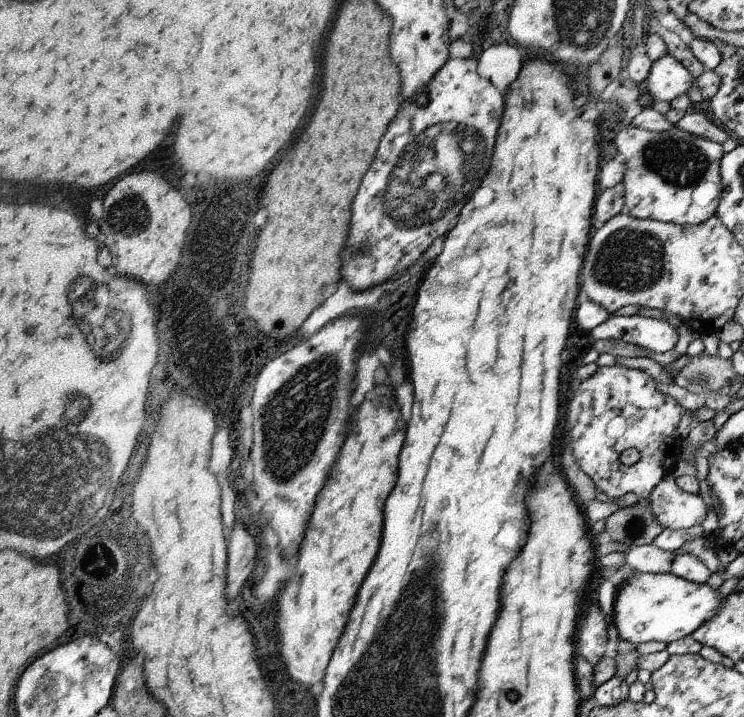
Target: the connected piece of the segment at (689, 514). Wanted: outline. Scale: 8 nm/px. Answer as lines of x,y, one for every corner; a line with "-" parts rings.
671,474
655,486
649,506
663,530
689,530
693,526
701,526
709,510
699,494
683,492

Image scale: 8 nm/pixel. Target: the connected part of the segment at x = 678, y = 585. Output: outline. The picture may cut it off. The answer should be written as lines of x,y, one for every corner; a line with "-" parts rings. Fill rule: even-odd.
679,554
671,560
669,574
641,574
635,572
619,588
613,600
613,626
621,640
631,644
641,644
649,640
675,642
693,636
699,626
705,626
723,610
727,598
719,596
719,588
711,588
707,580
709,570
701,560
691,554

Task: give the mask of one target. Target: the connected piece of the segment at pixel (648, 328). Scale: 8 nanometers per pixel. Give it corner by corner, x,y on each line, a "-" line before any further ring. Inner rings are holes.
609,316
603,324
591,330
591,338
627,342
649,352
673,350
679,342
677,330
663,320
645,316

